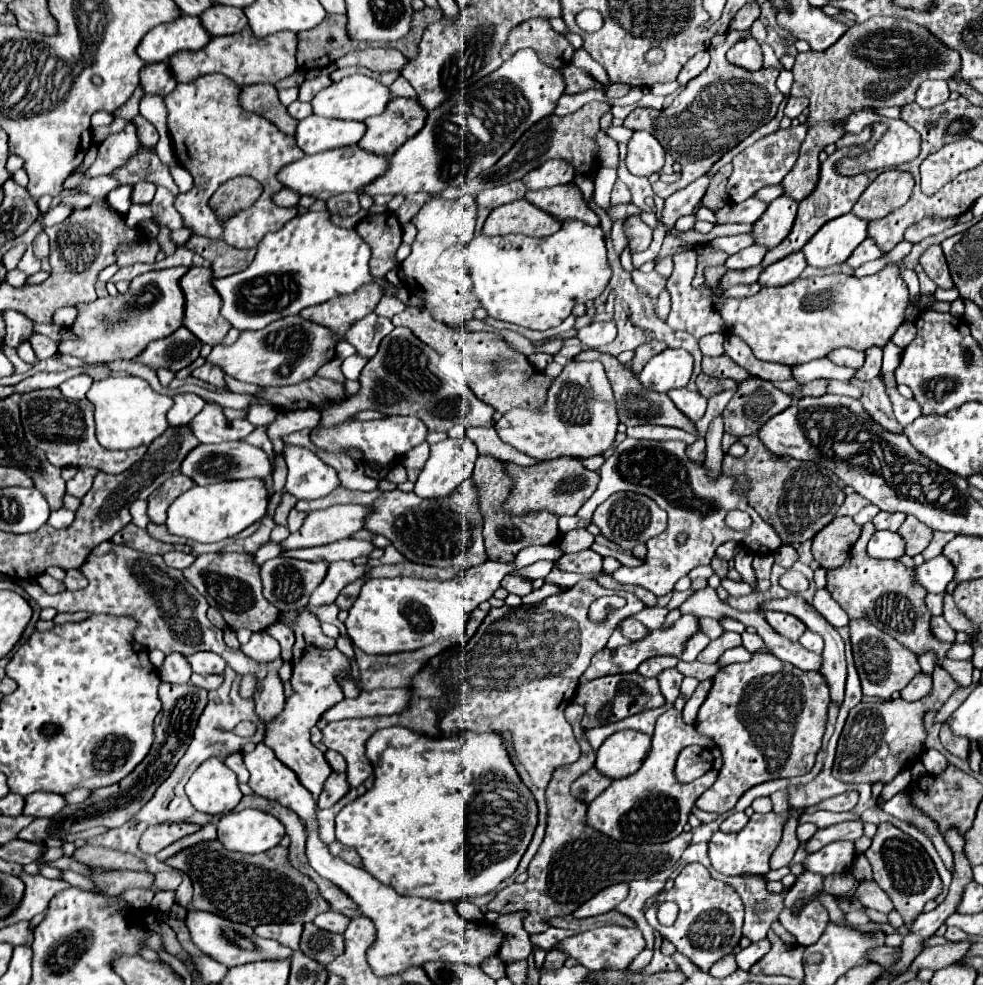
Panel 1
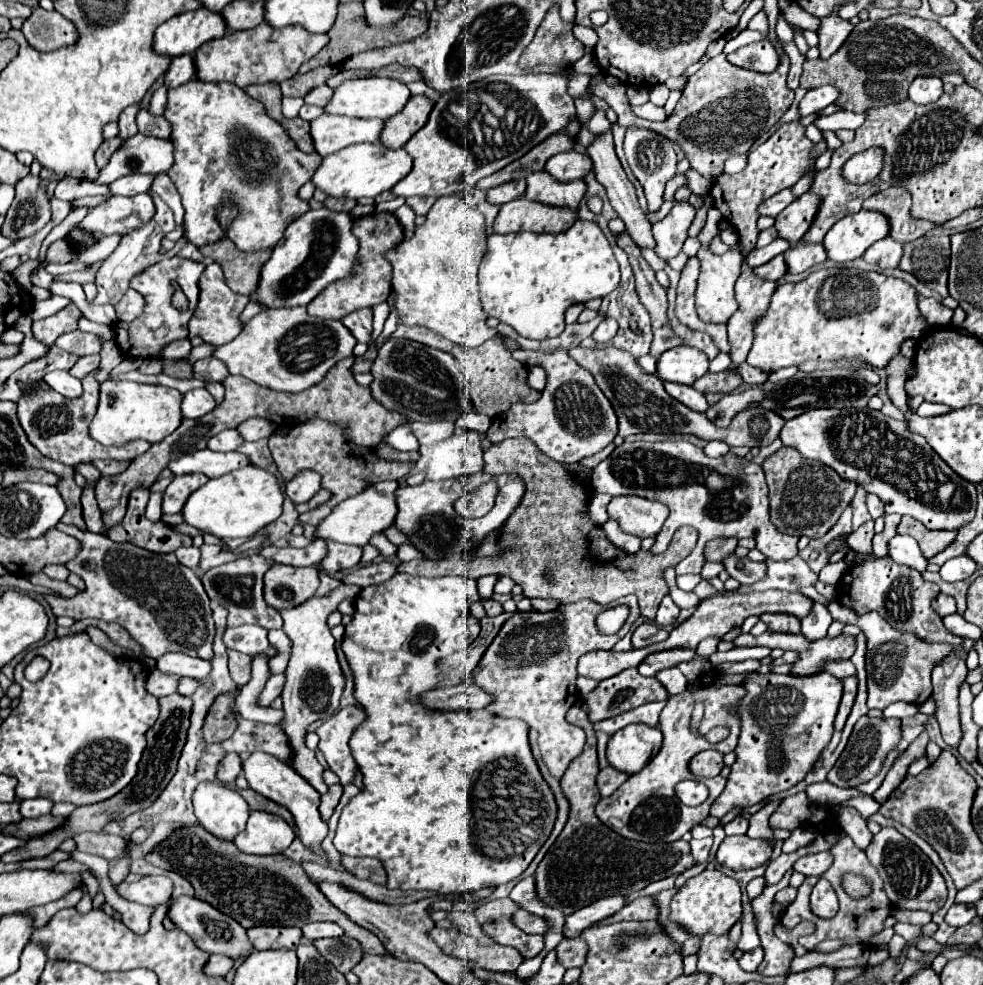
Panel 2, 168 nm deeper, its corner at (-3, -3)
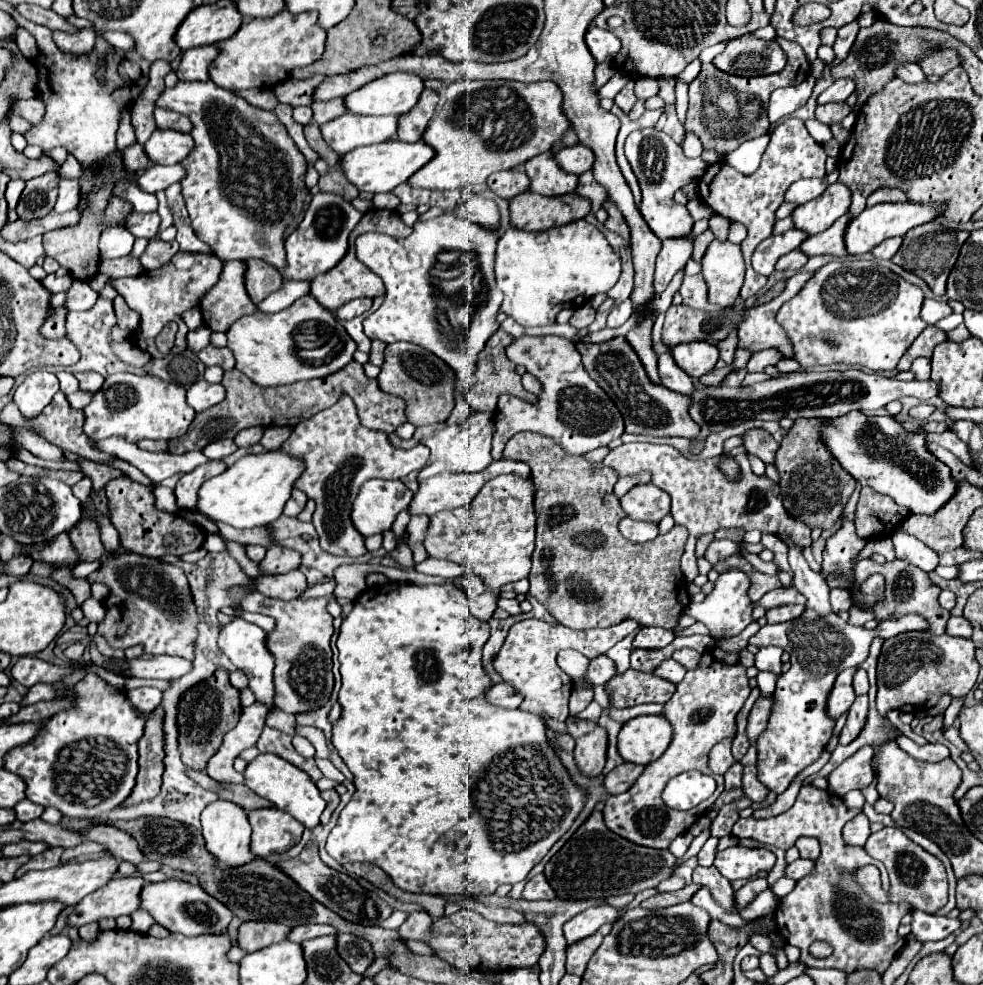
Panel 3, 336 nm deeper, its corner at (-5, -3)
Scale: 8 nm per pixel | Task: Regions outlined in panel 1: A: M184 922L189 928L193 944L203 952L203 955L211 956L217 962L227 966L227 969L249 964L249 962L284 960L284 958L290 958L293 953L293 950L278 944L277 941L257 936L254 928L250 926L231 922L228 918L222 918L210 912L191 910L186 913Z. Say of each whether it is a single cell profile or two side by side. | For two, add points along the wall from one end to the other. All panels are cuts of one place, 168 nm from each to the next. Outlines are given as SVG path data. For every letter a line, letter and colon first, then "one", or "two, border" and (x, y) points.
A: one

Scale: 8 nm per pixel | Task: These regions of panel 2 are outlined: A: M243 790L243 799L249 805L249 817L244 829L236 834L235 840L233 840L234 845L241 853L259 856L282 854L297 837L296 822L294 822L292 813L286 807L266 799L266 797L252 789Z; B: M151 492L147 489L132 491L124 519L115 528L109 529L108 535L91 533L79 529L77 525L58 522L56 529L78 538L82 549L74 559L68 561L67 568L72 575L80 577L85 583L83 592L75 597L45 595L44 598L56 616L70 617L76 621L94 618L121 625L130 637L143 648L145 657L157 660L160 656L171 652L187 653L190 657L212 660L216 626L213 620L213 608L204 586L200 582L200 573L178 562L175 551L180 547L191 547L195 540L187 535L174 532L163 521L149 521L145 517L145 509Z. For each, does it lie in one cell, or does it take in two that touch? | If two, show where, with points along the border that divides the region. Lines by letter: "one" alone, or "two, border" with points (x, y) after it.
A: two, border (249, 810), (259, 809), (278, 814), (295, 832)
B: two, border (106, 536), (118, 542), (131, 542), (153, 552), (174, 552)

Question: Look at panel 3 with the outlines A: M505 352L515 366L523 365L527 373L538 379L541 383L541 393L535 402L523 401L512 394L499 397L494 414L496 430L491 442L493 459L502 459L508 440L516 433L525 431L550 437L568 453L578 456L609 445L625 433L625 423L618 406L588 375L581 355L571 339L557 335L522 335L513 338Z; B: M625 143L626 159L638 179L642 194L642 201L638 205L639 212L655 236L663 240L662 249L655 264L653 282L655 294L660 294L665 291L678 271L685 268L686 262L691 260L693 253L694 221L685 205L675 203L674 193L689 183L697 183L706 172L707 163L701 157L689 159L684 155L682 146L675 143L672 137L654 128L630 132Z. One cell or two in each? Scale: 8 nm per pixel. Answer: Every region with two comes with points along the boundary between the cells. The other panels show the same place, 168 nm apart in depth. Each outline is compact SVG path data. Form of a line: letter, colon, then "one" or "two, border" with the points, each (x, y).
A: one
B: two, border (663, 240), (689, 239), (692, 242)

